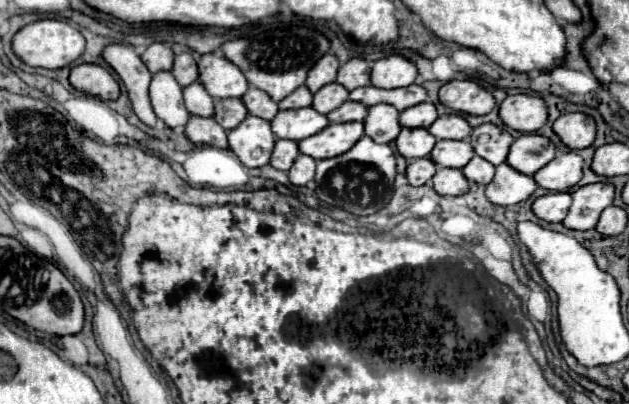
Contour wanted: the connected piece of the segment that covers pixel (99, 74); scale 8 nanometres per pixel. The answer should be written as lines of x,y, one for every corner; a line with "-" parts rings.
79,64
71,68
69,82
75,90
91,96
99,96
101,100
119,98
119,84
103,66
97,66
97,64

